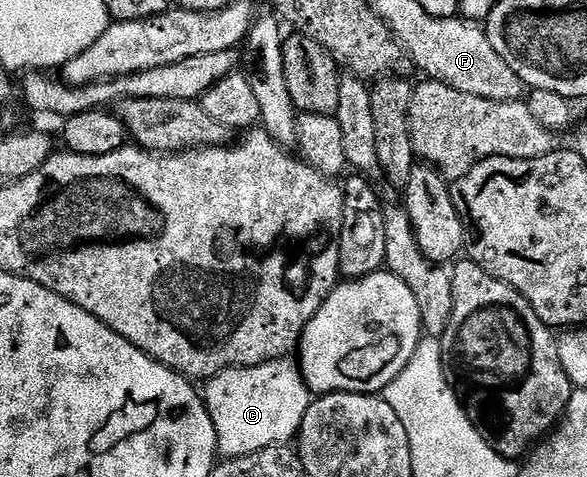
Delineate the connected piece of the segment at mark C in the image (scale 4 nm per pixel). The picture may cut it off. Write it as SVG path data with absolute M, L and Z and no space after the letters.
M290 357L277 362L266 362L260 366L240 366L233 370L223 370L206 383L205 401L207 410L219 437L218 453L224 459L243 458L270 446L290 443L298 435L313 401L313 391L303 376L302 369Z

